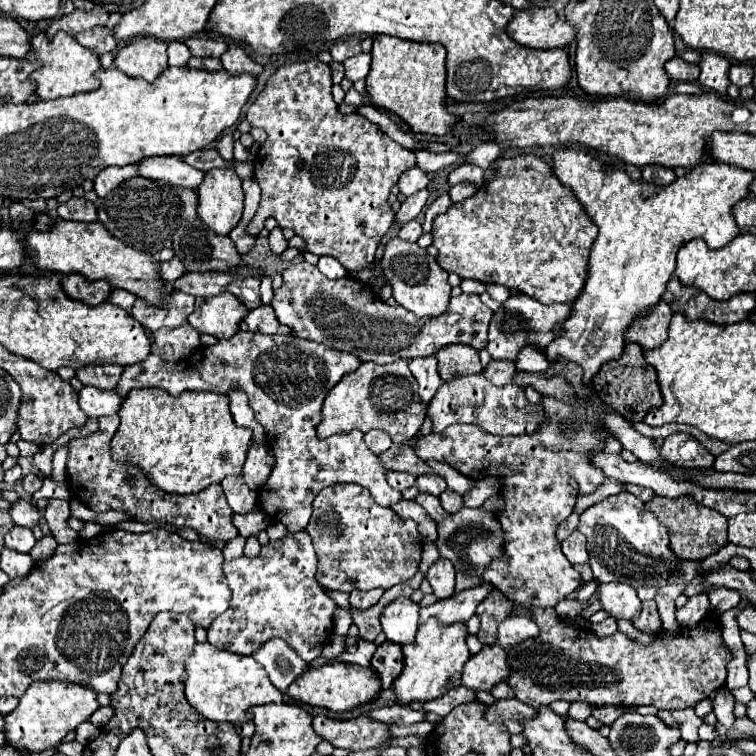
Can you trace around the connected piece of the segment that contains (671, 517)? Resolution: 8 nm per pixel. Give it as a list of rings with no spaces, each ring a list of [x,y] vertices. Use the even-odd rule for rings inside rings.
[[[655,497],[647,501],[647,509],[653,511],[657,519],[669,527],[671,549],[681,559],[705,559],[729,543],[727,541],[727,519],[713,509],[697,505],[691,497],[679,497],[679,499]]]

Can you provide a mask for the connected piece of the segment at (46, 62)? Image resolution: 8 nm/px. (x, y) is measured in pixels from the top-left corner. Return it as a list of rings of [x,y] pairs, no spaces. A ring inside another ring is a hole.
[[[39,33],[31,39],[31,51],[37,61],[41,61],[41,69],[37,69],[31,79],[37,83],[37,95],[39,99],[59,99],[65,95],[75,95],[81,91],[93,91],[99,87],[99,81],[95,79],[95,73],[101,69],[99,57],[79,45],[73,37],[67,33],[57,33],[53,39],[47,41],[47,35]]]

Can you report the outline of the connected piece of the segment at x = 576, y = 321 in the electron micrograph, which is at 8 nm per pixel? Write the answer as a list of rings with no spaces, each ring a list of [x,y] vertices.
[[[561,147],[553,153],[555,175],[573,189],[585,211],[599,227],[599,235],[591,247],[589,279],[581,295],[573,303],[573,315],[565,319],[563,333],[547,347],[545,355],[551,363],[577,363],[585,371],[585,381],[591,383],[605,361],[621,357],[627,327],[647,309],[655,307],[665,293],[665,285],[675,271],[677,251],[691,239],[703,239],[711,249],[725,247],[741,231],[733,217],[733,207],[749,195],[753,173],[725,163],[701,163],[683,177],[677,177],[669,187],[649,185],[647,181],[631,179],[625,169],[613,169],[591,157],[583,149]]]

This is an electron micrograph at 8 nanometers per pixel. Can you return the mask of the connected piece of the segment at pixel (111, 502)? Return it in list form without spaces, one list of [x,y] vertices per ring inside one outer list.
[[[119,415],[99,417],[99,429],[83,439],[73,439],[69,443],[67,473],[71,485],[71,497],[93,509],[95,513],[105,511],[127,511],[137,521],[143,523],[171,523],[177,527],[191,527],[211,541],[229,541],[237,537],[237,529],[231,523],[233,509],[229,509],[221,485],[209,485],[195,495],[169,495],[161,493],[147,477],[137,469],[137,465],[125,465],[111,459],[111,437],[119,427]]]

